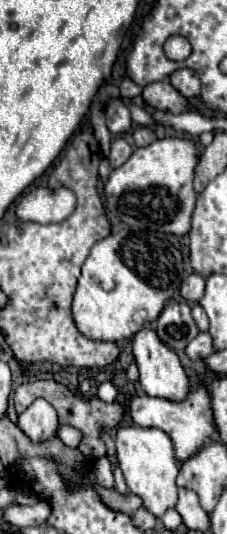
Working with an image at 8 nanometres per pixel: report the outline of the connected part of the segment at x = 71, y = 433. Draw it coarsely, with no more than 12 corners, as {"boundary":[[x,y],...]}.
{"boundary":[[70,424],[58,428],[58,436],[66,446],[76,448],[82,432]]}

